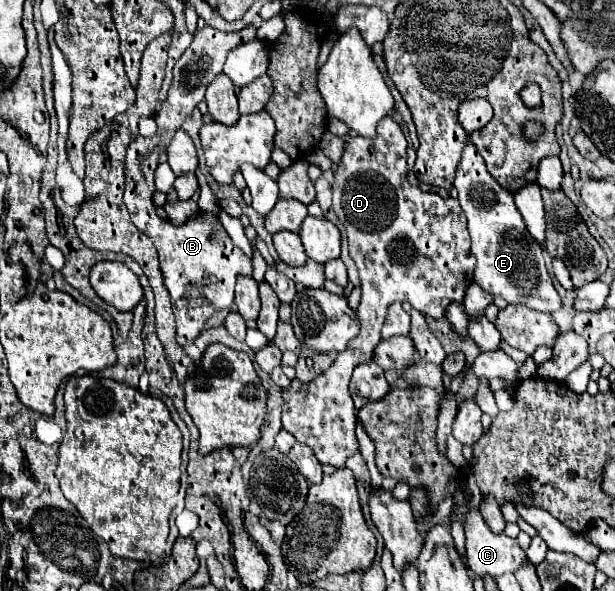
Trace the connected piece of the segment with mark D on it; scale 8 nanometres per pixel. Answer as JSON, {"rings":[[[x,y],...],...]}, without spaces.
{"rings":[[[390,116],[378,122],[376,132],[378,132],[376,138],[356,136],[346,142],[344,156],[334,172],[334,182],[332,182],[332,192],[334,192],[332,206],[338,220],[346,226],[350,258],[356,262],[358,272],[360,272],[360,282],[362,282],[362,300],[356,312],[360,318],[360,332],[352,342],[348,342],[346,350],[336,356],[334,364],[316,380],[308,384],[300,380],[292,380],[290,386],[282,390],[284,428],[298,442],[310,446],[322,464],[330,464],[334,468],[342,468],[346,458],[358,450],[358,440],[354,432],[356,408],[348,392],[348,382],[350,382],[354,366],[372,360],[374,348],[380,342],[380,328],[384,324],[386,308],[392,302],[408,300],[412,308],[418,310],[420,314],[442,318],[448,304],[464,302],[464,294],[466,294],[466,288],[472,284],[472,272],[476,264],[476,258],[470,252],[470,236],[466,230],[466,218],[456,198],[442,198],[436,194],[428,194],[408,182],[406,138],[400,126]]]}

